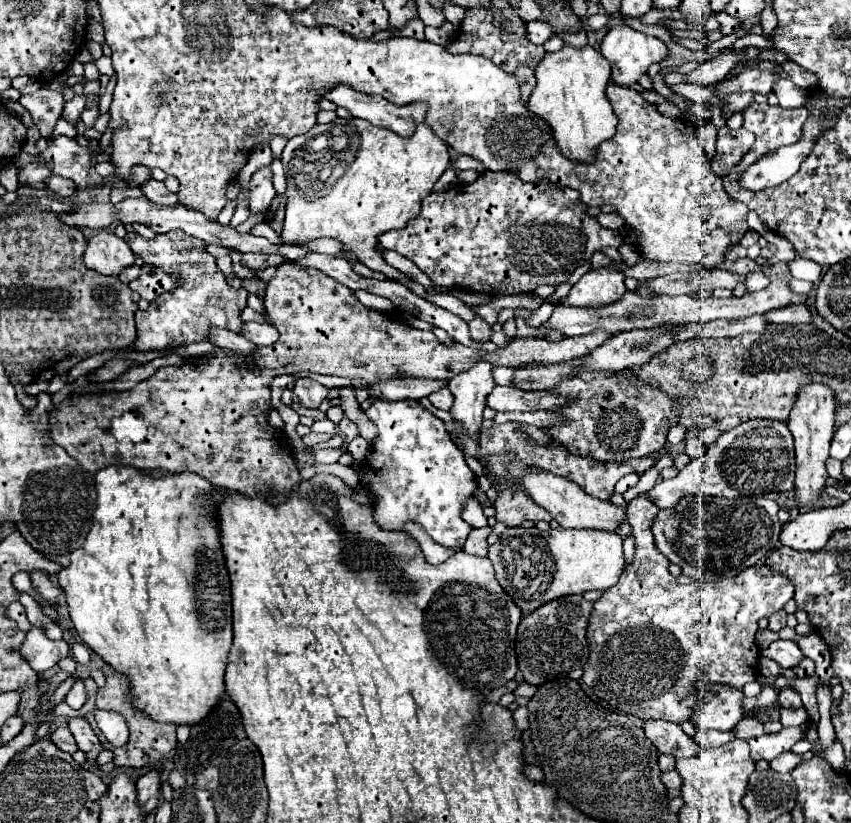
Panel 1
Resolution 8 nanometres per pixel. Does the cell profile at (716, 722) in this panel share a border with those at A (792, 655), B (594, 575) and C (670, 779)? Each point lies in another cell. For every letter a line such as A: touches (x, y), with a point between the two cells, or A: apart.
A: apart
B: apart
C: apart

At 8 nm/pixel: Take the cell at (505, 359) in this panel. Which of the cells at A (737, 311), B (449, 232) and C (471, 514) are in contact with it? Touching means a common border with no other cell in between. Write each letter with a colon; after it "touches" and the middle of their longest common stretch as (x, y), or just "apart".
A: touches (591, 332)
B: apart
C: apart

